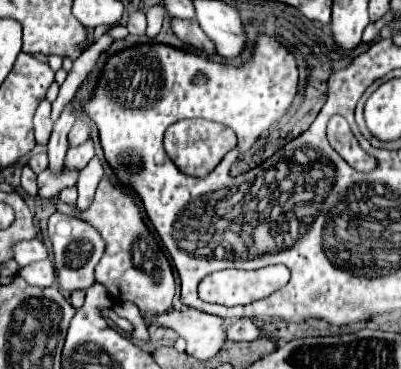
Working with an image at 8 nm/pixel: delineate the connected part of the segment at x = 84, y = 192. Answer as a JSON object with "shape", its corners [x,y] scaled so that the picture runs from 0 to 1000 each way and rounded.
{"shape":[[[232,425],[217,453],[207,458],[202,480],[197,480],[197,539],[192,539],[192,561],[197,566],[217,566],[232,545],[232,528],[237,528],[237,512],[242,512],[242,496],[247,485],[257,480],[257,436],[247,425]]]}

